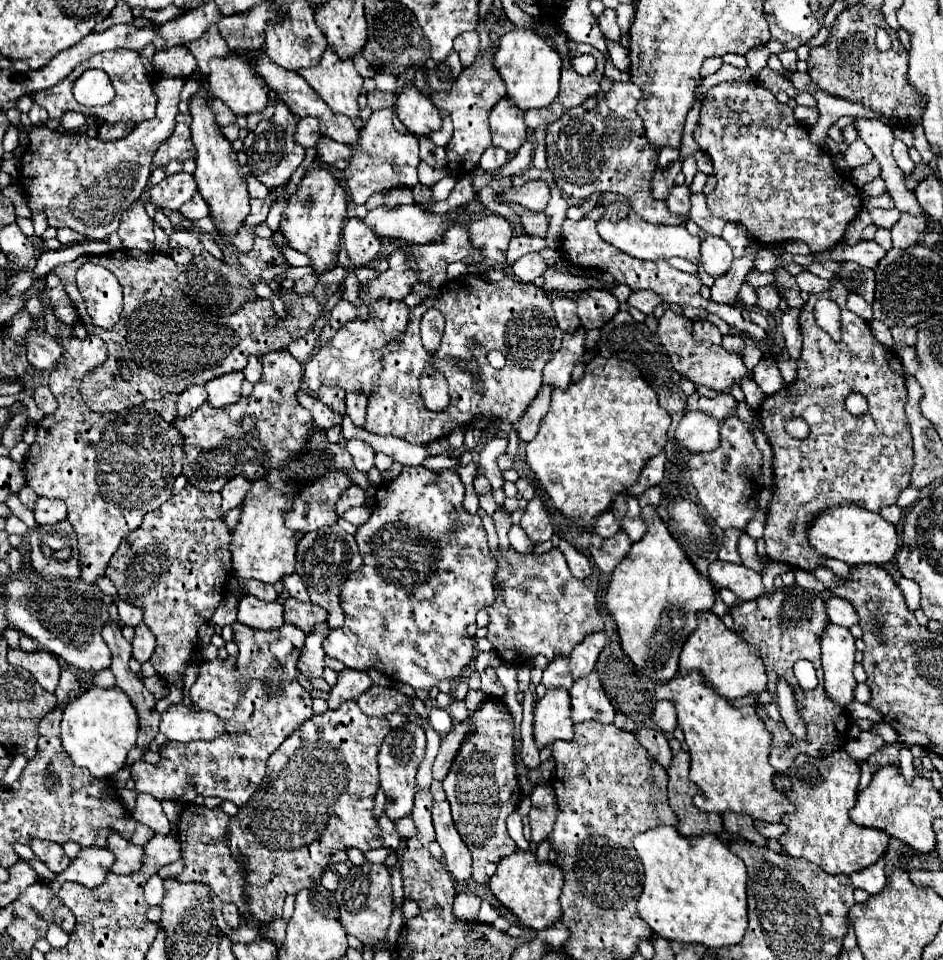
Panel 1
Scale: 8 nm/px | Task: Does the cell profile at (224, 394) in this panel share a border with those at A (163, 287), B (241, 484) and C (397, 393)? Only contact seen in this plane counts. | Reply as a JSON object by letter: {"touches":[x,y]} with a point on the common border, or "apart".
{"A":{"touches":[222,375]},"B":"apart","C":"apart"}

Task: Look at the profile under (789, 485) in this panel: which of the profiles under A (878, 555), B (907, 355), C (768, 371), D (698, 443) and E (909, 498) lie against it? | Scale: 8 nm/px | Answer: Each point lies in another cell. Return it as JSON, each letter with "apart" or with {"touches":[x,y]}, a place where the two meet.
{"A":{"touches":[827,510]},"B":{"touches":[901,364]},"C":{"touches":[777,391]},"D":"apart","E":{"touches":[901,491]}}

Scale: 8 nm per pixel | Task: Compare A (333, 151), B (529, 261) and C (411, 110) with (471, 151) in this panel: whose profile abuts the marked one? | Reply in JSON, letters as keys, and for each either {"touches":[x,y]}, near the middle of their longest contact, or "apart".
{"A":"apart","B":"apart","C":{"touches":[432,101]}}

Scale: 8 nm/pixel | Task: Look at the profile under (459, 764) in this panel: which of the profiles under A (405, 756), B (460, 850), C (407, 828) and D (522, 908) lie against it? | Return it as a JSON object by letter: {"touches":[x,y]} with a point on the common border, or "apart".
{"A":"apart","B":{"touches":[457,829]},"C":"apart","D":{"touches":[507,855]}}

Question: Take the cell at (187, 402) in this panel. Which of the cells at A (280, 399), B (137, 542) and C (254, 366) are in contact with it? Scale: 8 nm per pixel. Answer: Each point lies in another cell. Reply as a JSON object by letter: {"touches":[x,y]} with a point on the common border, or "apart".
{"A":{"touches":[192,413]},"B":"apart","C":"apart"}

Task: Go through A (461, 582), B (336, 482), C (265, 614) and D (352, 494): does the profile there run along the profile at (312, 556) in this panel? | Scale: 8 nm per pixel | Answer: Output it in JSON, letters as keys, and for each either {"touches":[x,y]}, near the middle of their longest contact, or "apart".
{"A":{"touches":[342,587]},"B":{"touches":[315,530]},"C":"apart","D":"apart"}

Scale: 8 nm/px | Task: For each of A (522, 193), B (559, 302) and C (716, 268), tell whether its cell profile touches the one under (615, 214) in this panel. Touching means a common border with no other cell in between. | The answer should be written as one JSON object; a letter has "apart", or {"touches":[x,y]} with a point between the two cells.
{"A":"apart","B":"apart","C":{"touches":[699,250]}}

